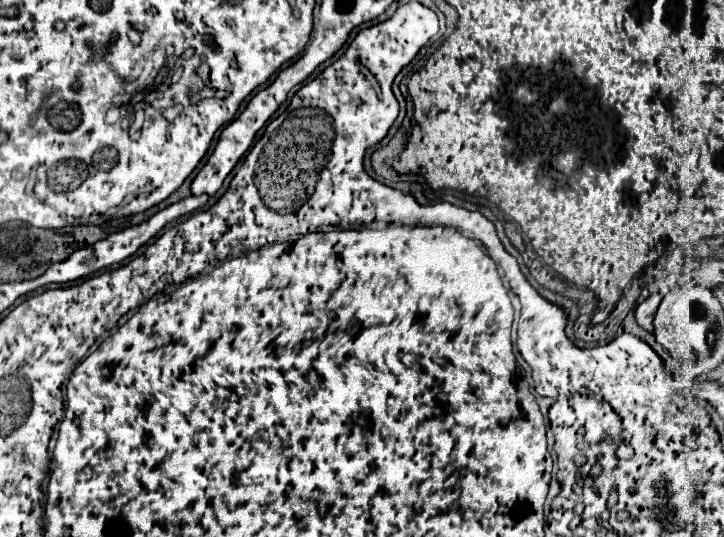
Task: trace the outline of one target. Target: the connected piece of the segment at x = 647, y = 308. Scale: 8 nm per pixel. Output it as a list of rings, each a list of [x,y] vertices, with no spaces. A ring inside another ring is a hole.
[[[653,294],[653,296],[649,296],[645,302],[641,302],[641,304],[637,306],[637,310],[635,310],[635,320],[637,320],[637,324],[639,324],[643,330],[647,330],[647,332],[653,332],[653,314],[655,314],[659,302],[661,302],[661,294]]]

